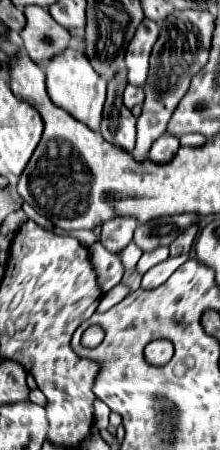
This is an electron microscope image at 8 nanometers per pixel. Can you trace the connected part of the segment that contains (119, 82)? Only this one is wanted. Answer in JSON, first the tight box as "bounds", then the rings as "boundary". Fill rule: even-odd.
{"bounds":[100,69,136,151],"boundary":[[[126,69],[116,73],[114,79],[108,81],[108,95],[104,103],[100,131],[106,137],[106,141],[112,141],[114,145],[120,145],[130,151],[136,141],[136,117],[122,103],[122,93],[126,85],[128,85]]]}

